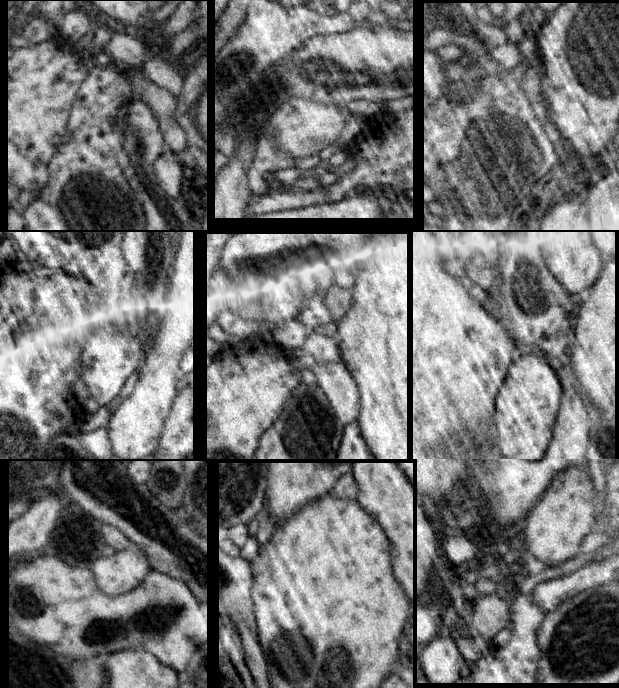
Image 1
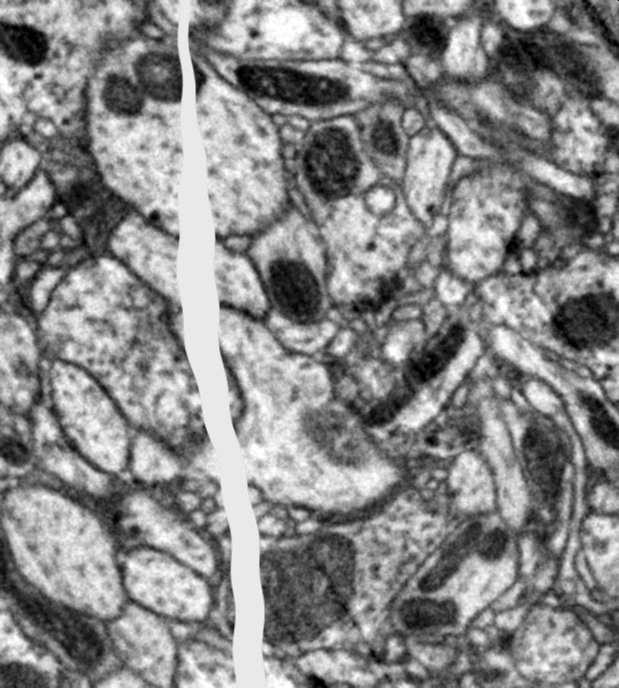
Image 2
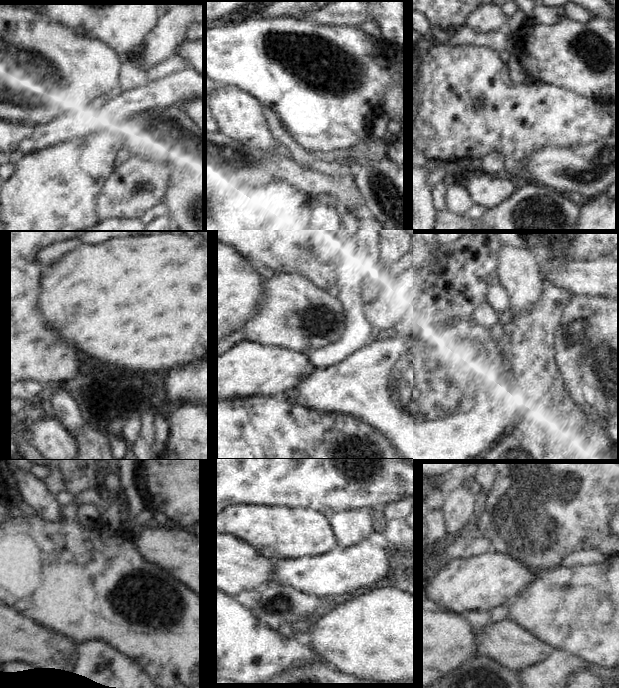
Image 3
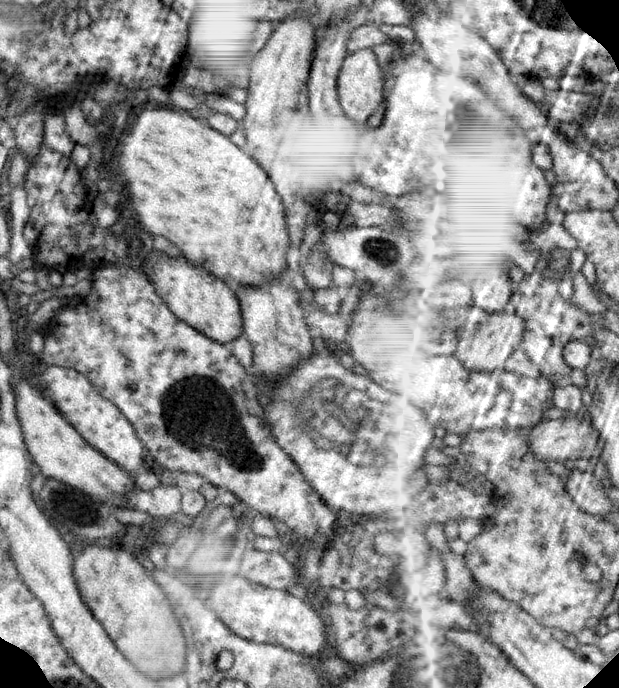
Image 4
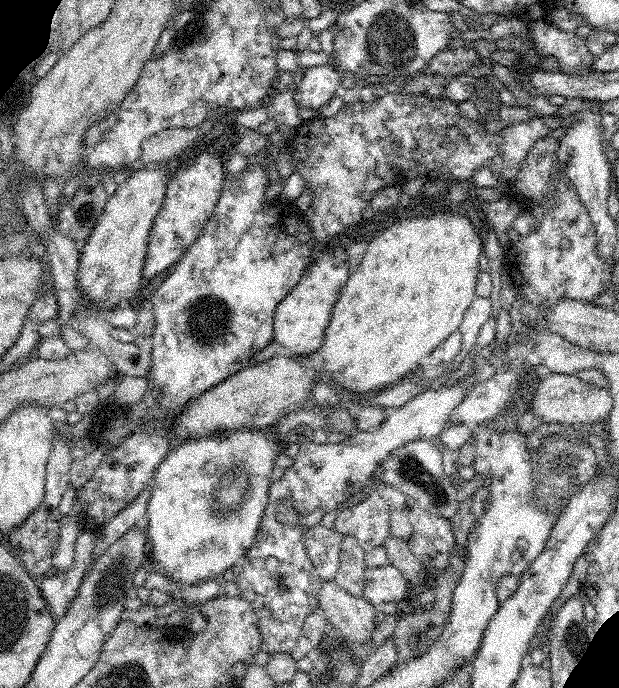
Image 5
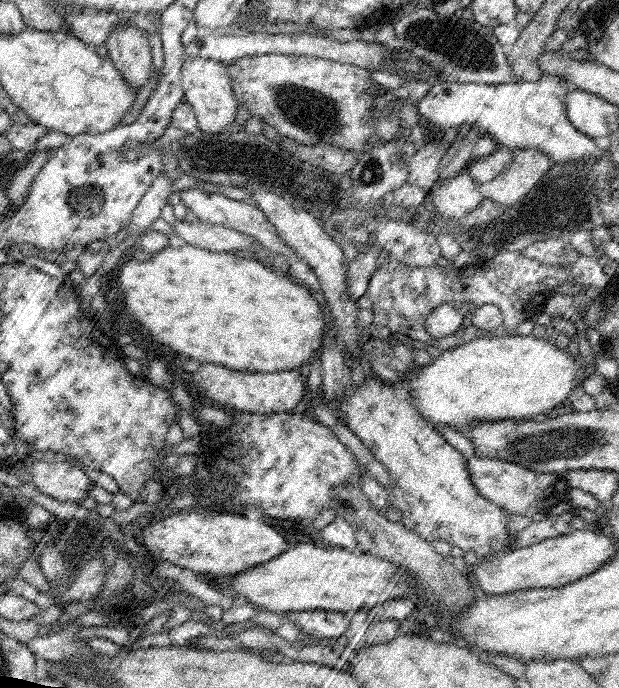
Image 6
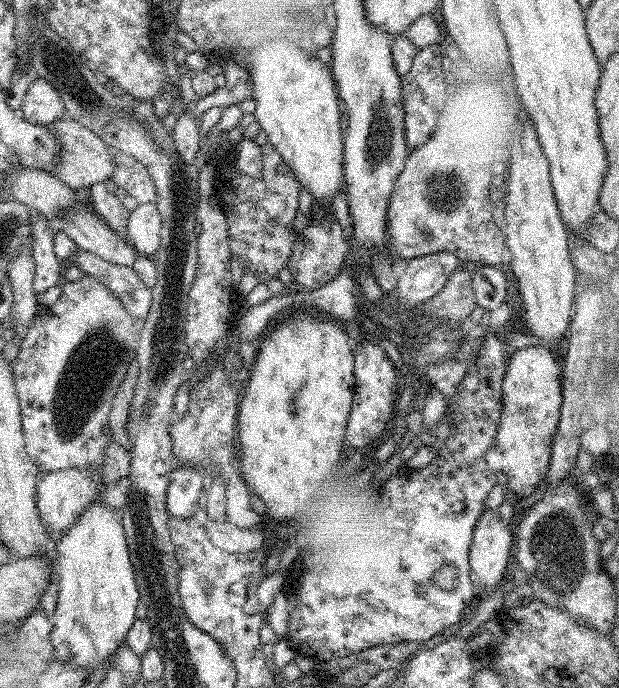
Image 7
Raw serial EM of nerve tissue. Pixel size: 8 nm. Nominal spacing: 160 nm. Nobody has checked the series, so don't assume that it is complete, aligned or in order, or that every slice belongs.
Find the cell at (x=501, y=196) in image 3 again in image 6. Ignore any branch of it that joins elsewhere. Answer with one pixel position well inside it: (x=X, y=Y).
(x=456, y=197)

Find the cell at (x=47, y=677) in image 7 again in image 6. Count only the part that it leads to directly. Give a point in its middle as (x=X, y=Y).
(x=1, y=17)

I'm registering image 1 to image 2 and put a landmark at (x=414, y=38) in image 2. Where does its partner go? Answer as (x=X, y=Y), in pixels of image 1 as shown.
(x=87, y=545)

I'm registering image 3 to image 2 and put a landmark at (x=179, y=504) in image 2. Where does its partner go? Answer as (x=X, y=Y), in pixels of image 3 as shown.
(x=404, y=517)

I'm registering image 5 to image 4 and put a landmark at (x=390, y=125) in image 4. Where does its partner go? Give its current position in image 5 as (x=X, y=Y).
(x=531, y=442)

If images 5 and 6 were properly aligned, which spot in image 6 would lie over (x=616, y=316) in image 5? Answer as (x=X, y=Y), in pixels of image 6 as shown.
(x=125, y=101)

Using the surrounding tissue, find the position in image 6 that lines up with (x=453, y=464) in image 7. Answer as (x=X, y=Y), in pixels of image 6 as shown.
(x=169, y=467)

